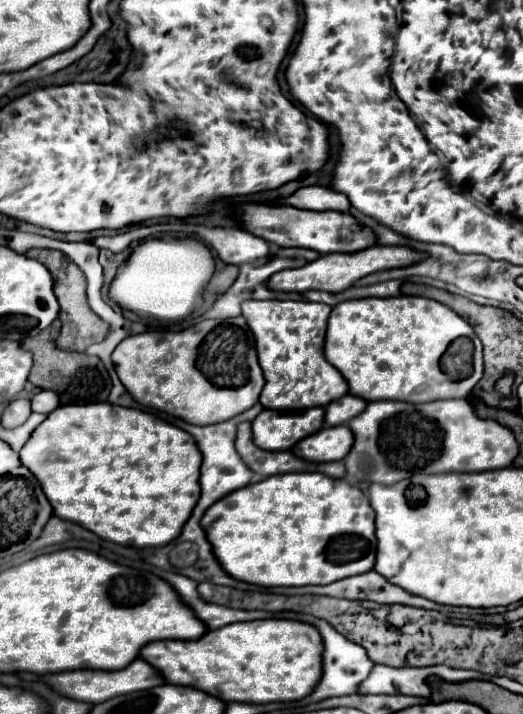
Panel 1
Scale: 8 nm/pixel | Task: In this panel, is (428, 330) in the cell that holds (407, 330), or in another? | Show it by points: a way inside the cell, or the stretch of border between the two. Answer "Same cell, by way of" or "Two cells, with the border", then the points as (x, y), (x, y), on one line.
Same cell, by way of (417, 332)

